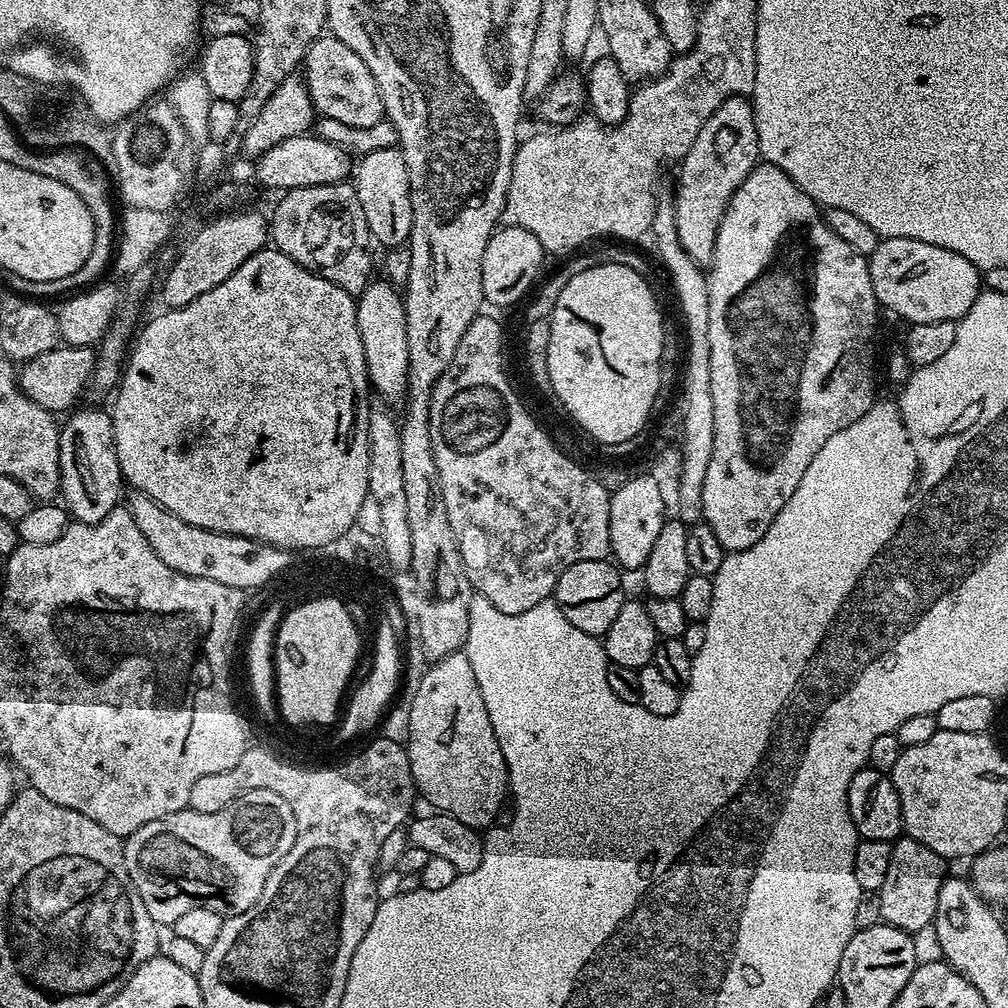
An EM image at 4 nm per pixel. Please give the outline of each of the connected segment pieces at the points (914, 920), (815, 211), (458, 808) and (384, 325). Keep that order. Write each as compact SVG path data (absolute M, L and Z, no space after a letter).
M906 834L901 835L892 844L890 867L888 867L886 879L882 882L878 893L881 921L890 926L898 926L898 930L906 930L910 933L929 927L936 916L938 890L942 886L942 882L946 879L944 868L946 868L946 862L938 854L934 854L934 850L930 850L930 846L922 846L922 842L918 842Z
M757 163L756 169L738 186L724 211L718 226L718 238L710 261L708 277L708 301L710 302L710 390L714 394L714 454L710 466L706 466L706 482L702 486L703 523L709 524L722 542L725 553L741 552L774 522L778 510L790 502L790 494L798 490L802 474L806 474L814 454L822 450L833 434L846 430L850 422L858 422L866 410L874 407L876 393L876 319L882 315L874 294L874 282L870 282L870 270L866 257L858 254L847 242L842 242L824 220L821 205L803 192L778 166Z
M462 650L452 652L433 664L417 682L408 704L406 747L412 783L435 811L484 830L495 821L492 819L510 792L502 746L494 738L494 726L490 726L490 714L486 714L486 702L482 702L482 690L478 690L468 655Z
M384 278L369 280L366 290L356 300L356 317L371 391L384 400L403 401L408 391L410 346L406 338L406 310L401 289Z

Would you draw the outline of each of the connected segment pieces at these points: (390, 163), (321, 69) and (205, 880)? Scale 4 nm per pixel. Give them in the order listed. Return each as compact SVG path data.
M399 147L374 150L359 157L354 164L354 187L373 241L377 245L385 244L384 248L388 250L407 245L412 229L410 182L406 174L406 158Z
M321 34L309 46L302 63L302 79L312 99L312 107L320 116L359 128L374 126L374 122L385 119L382 94L378 82L374 82L374 74L370 74L366 62L362 62L346 42L334 35Z
M245 790L241 792L240 797L222 806L222 810L217 810L215 814L198 814L194 809L186 807L180 812L166 814L166 818L146 822L146 826L134 830L134 834L130 834L124 840L124 861L126 870L130 874L130 882L138 890L146 910L150 910L150 918L154 918L157 926L171 926L179 916L194 910L194 906L206 906L206 910L214 910L225 917L237 916L250 910L250 906L258 902L258 897L262 894L262 886L266 886L266 878L270 878L270 870L274 870L274 866L278 866L278 862L286 858L290 846L294 846L295 837L294 810L290 810L289 804L284 799L278 798L278 794L272 793L271 790Z

